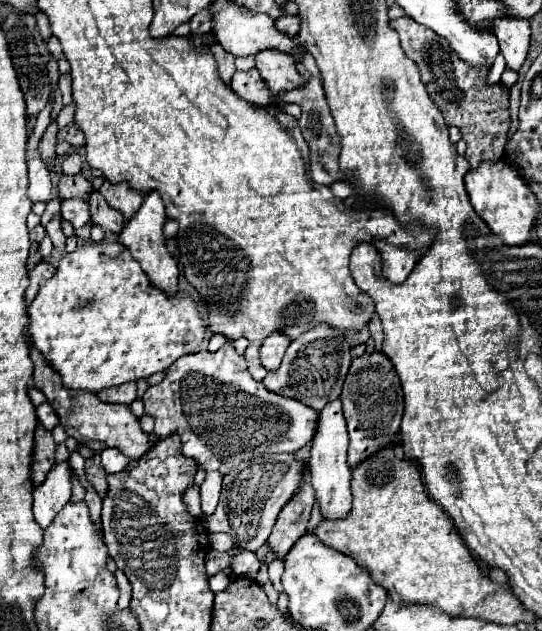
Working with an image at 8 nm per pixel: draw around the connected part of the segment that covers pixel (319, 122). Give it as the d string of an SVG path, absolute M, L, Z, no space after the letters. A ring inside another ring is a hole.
M309 76L305 80L305 86L291 90L289 96L285 98L285 102L293 102L293 100L299 100L295 104L299 104L303 110L301 118L299 118L299 128L303 132L305 142L309 144L309 150L311 150L311 178L319 184L325 184L325 186L331 182L343 180L343 176L337 174L337 154L341 152L341 140L337 138L337 130L335 130L335 124L331 118L331 110L329 110L329 104L325 100L325 94L323 94L321 78ZM303 96L305 96L305 100L303 100Z

